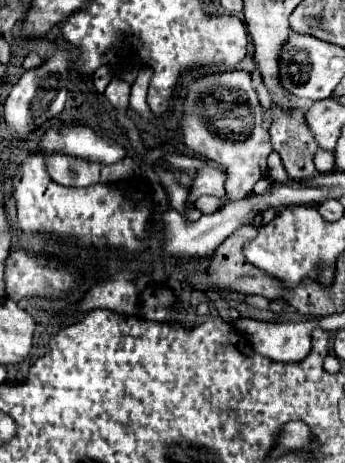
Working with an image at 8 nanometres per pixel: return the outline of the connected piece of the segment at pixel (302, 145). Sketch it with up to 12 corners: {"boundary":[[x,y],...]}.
{"boundary":[[270,109],[270,137],[290,179],[312,179],[318,143],[304,119]]}

